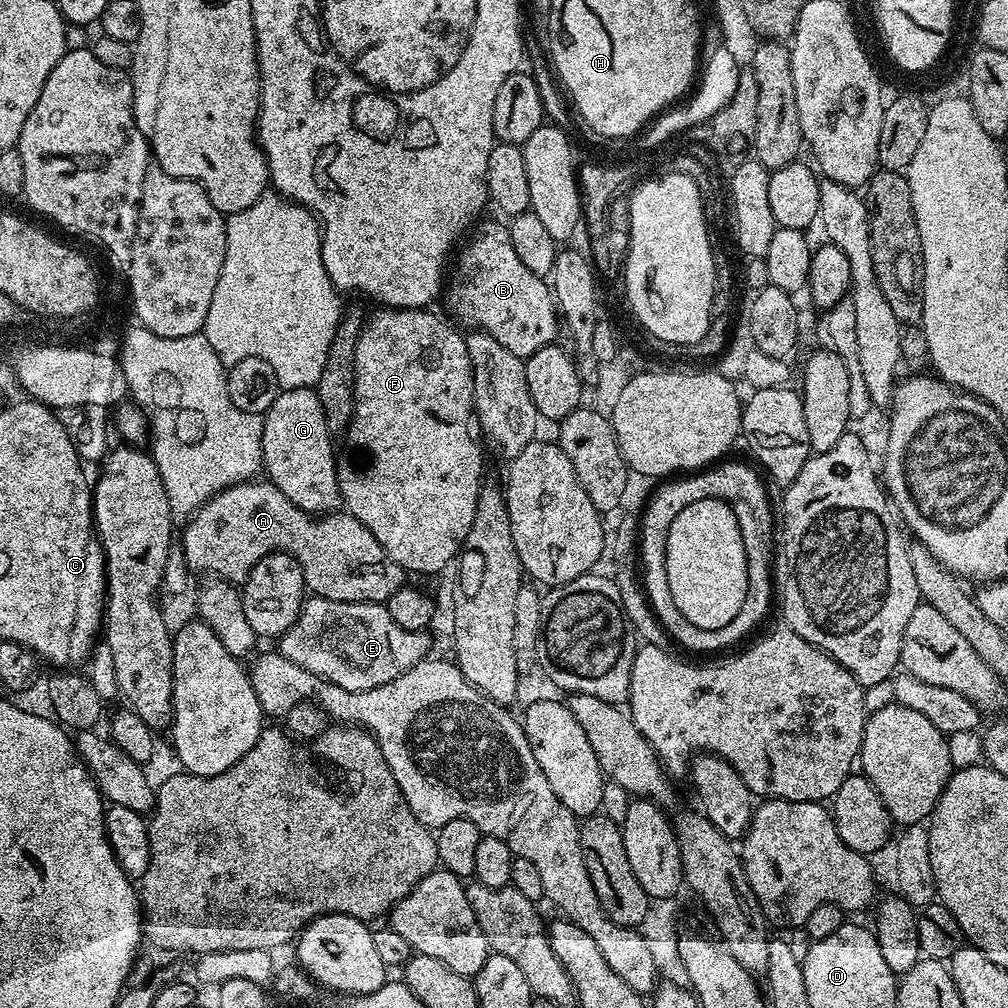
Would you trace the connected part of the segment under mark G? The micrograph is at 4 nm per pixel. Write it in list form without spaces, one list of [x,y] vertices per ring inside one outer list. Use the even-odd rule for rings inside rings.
[[[289,388],[281,391],[270,410],[264,416],[264,429],[262,430],[262,450],[264,459],[262,461],[263,471],[267,479],[276,485],[294,506],[298,506],[303,512],[309,514],[320,514],[324,507],[333,499],[337,499],[336,491],[336,465],[337,457],[332,457],[332,436],[328,427],[328,419],[324,413],[324,407],[319,396],[312,388]]]

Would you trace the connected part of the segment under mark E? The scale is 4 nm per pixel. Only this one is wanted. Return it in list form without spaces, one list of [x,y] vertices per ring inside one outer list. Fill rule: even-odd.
[[[317,598],[317,600],[309,599],[305,603],[300,616],[297,617],[296,621],[290,625],[290,627],[284,631],[284,635],[279,637],[278,640],[278,651],[280,655],[284,656],[290,662],[294,662],[298,667],[304,669],[305,672],[313,674],[315,676],[325,676],[325,681],[338,684],[341,688],[344,688],[348,692],[365,692],[371,688],[377,688],[382,686],[386,682],[390,682],[394,678],[398,678],[406,670],[410,670],[414,665],[419,664],[421,660],[425,659],[429,655],[428,652],[428,635],[427,631],[411,632],[406,630],[402,626],[398,626],[390,618],[387,607],[380,602],[353,602],[347,604],[341,600],[326,600],[323,598]]]

